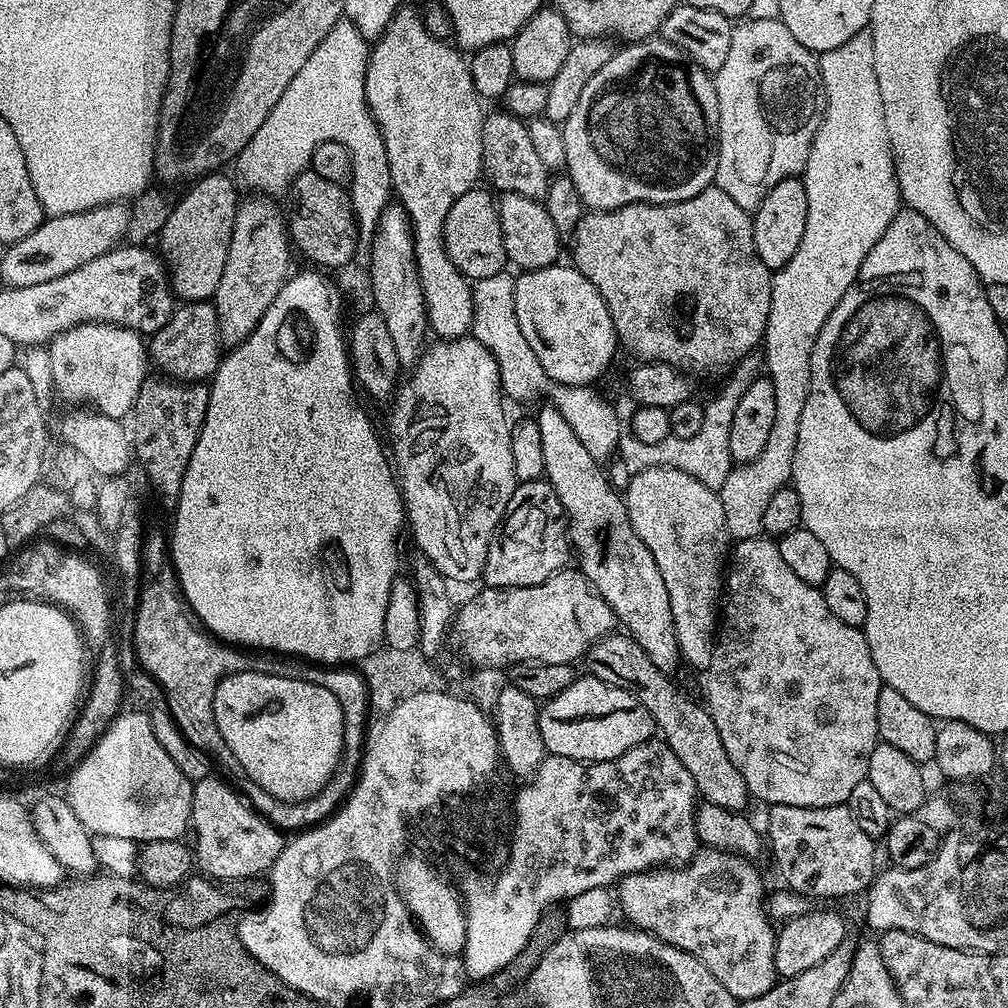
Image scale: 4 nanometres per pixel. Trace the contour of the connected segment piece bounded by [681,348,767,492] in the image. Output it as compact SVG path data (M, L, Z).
M762 348L753 349L748 352L735 365L727 375L728 379L720 392L709 402L705 403L702 427L693 438L684 441L686 448L686 463L681 465L681 470L694 476L704 486L720 491L725 485L726 478L732 472L734 461L730 452L730 430L736 407L740 403L744 392L758 380L763 377L767 368L765 366L765 352Z

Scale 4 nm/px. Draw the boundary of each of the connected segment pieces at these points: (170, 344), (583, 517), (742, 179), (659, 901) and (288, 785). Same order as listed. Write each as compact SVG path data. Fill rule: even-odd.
M187 301L179 305L166 326L151 335L149 359L161 368L161 373L180 382L202 382L216 371L220 361L220 320L216 307L209 301Z
M545 404L535 415L536 425L541 431L542 458L544 476L548 485L558 494L568 517L568 534L571 547L580 555L579 571L598 590L598 594L610 606L617 621L624 624L623 631L646 650L650 662L658 666L658 670L665 674L675 673L675 668L682 664L678 638L675 637L674 616L670 608L670 596L667 594L666 584L662 580L662 573L654 556L647 549L646 543L638 538L631 526L630 514L627 513L625 497L613 487L609 480L609 473L605 465L590 455L584 443L579 440L574 429L568 425L564 416L552 404Z
M779 18L775 20L745 19L732 29L730 51L722 70L714 74L718 94L718 126L720 127L720 153L716 167L715 187L726 190L738 206L756 209L762 198L778 182L803 173L814 134L822 115L822 85L817 57Z
M705 847L697 851L695 858L686 865L649 868L647 872L624 876L614 896L619 911L620 908L624 911L631 925L641 932L652 933L683 952L694 954L702 966L706 966L706 970L710 970L710 974L714 974L714 978L718 978L718 982L730 990L737 1002L758 998L778 982L774 962L777 929L766 907L764 880L752 864L755 863L749 857L739 856L737 852Z
M276 670L229 672L216 682L211 723L216 724L229 754L240 763L239 771L279 800L303 802L319 797L319 792L331 782L336 767L342 764L342 706L326 686L318 686L311 678L281 674Z

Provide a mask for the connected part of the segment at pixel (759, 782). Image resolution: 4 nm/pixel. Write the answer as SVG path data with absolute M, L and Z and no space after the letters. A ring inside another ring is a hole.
M761 534L754 538L739 541L731 549L730 563L726 568L726 587L722 593L722 615L718 620L718 635L715 637L713 657L710 666L703 673L704 696L709 714L714 718L714 726L718 726L718 734L722 738L722 746L726 746L726 754L730 754L730 762L742 770L742 778L746 778L746 786L753 797L756 796L764 806L781 804L782 806L806 806L807 808L829 808L839 804L847 805L850 790L865 780L870 766L870 754L874 754L874 746L880 740L878 730L878 694L882 681L878 674L878 666L874 666L874 658L870 658L870 646L861 629L846 626L839 618L830 614L830 606L826 606L823 591L810 582L802 582L786 566L782 559L782 550L775 539Z

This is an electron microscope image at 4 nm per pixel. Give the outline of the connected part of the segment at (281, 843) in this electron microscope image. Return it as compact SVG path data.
M213 774L202 778L202 782L192 785L192 819L190 821L191 831L196 831L196 844L194 843L194 860L199 871L205 877L216 880L246 879L248 877L259 877L267 873L282 854L286 843L286 836L281 829L269 824L263 816L257 814L242 799L241 793L235 787L223 784Z

